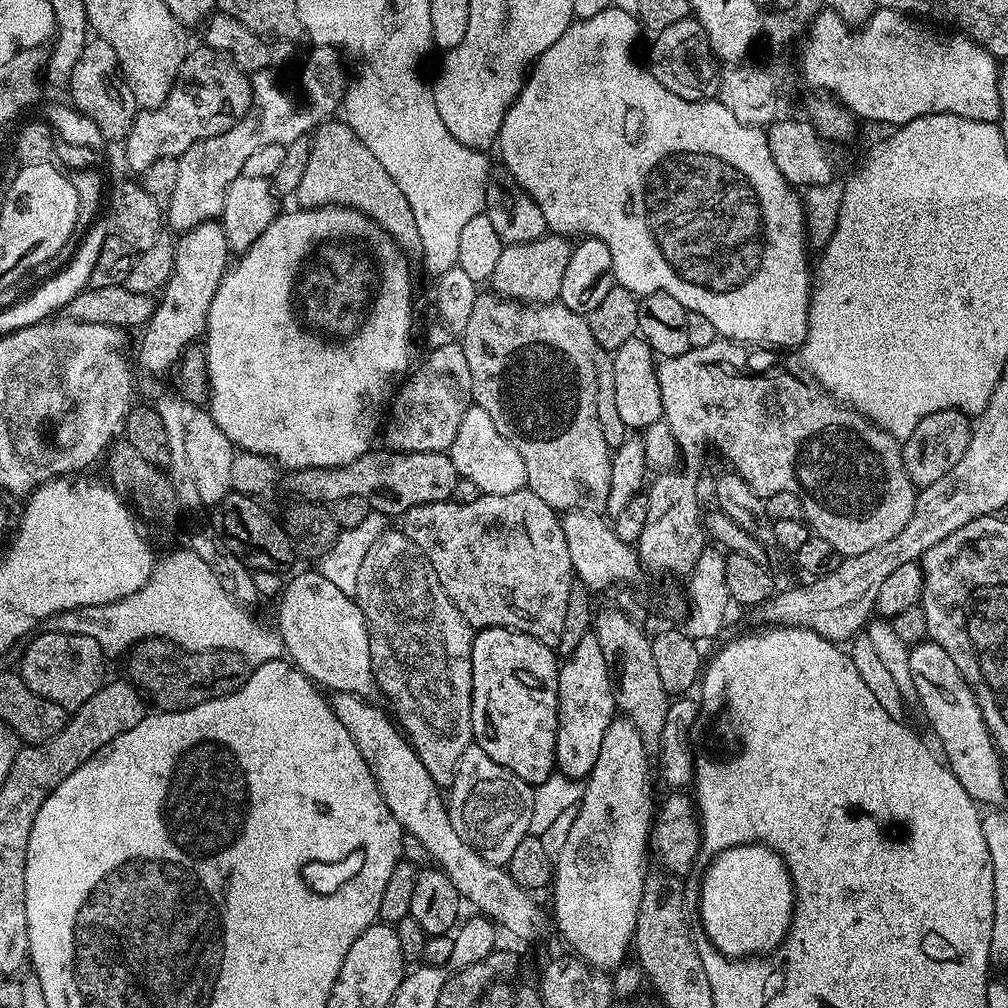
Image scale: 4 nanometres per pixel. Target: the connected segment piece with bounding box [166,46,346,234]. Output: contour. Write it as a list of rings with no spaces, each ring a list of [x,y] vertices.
[[[309,47],[309,52],[304,57],[299,57],[300,64],[293,63],[283,71],[278,68],[267,68],[251,73],[252,105],[241,120],[230,130],[218,134],[214,138],[206,138],[194,142],[190,150],[186,150],[178,157],[178,182],[174,186],[174,198],[166,206],[166,224],[173,228],[176,234],[189,232],[194,226],[204,224],[208,220],[216,220],[222,210],[222,202],[226,198],[226,186],[234,182],[234,178],[242,175],[246,166],[246,158],[250,154],[258,154],[266,146],[287,146],[295,140],[305,139],[316,127],[325,120],[335,117],[341,111],[346,79],[344,80],[344,64],[341,53],[334,48]]]

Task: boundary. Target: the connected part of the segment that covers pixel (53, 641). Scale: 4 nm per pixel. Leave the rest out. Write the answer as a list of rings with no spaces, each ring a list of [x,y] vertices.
[[[44,630],[33,635],[23,648],[24,657],[18,665],[20,677],[26,682],[26,686],[30,686],[30,690],[34,690],[34,694],[50,702],[58,702],[58,706],[69,710],[78,709],[82,702],[90,699],[106,683],[104,651],[97,640],[86,634]]]

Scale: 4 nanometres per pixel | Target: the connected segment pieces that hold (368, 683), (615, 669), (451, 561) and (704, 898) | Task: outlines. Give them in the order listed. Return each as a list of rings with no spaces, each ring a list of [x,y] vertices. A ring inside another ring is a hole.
[[[312,570],[298,573],[292,581],[289,579],[278,596],[278,602],[280,609],[276,612],[276,620],[280,623],[278,631],[284,642],[284,651],[290,657],[291,663],[313,684],[324,690],[332,688],[333,693],[345,692],[365,698],[371,697],[371,692],[377,691],[376,675],[370,662],[370,634],[362,610],[353,597],[342,594],[342,590],[338,590],[338,586],[334,586],[334,582],[330,582],[330,578],[326,578],[319,570]]]
[[[615,606],[605,612],[597,611],[594,616],[594,634],[602,646],[606,666],[612,675],[612,687],[616,689],[616,707],[627,719],[638,726],[642,742],[650,750],[660,748],[663,726],[670,703],[670,693],[658,679],[658,665],[654,662],[654,650],[649,633],[644,633],[635,619],[627,616]]]
[[[525,486],[514,490],[514,494],[482,494],[476,502],[465,505],[443,500],[414,506],[402,517],[402,531],[422,554],[426,554],[430,566],[434,566],[434,574],[438,574],[438,582],[442,582],[446,594],[473,629],[513,628],[538,642],[556,646],[562,638],[566,602],[570,602],[574,583],[570,549],[566,546],[561,519],[561,513],[546,506],[538,494]]]
[[[763,844],[721,849],[707,868],[700,890],[700,916],[709,940],[723,956],[745,959],[778,948],[795,912],[795,888],[783,856]]]

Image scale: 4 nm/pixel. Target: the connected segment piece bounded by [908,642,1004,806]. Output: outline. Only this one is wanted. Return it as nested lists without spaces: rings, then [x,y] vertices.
[[[931,642],[911,645],[910,674],[914,678],[915,697],[924,706],[924,716],[932,727],[934,735],[940,739],[939,751],[948,769],[962,782],[962,790],[970,794],[977,805],[1000,806],[1004,800],[1004,768],[1002,758],[982,718],[982,710],[972,693],[972,687],[962,678],[958,666],[942,646]]]

